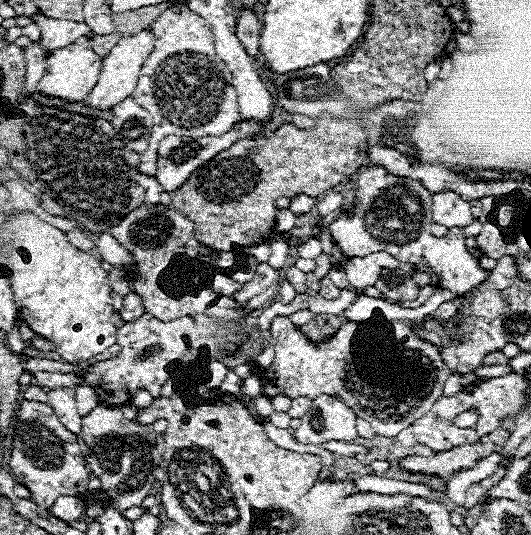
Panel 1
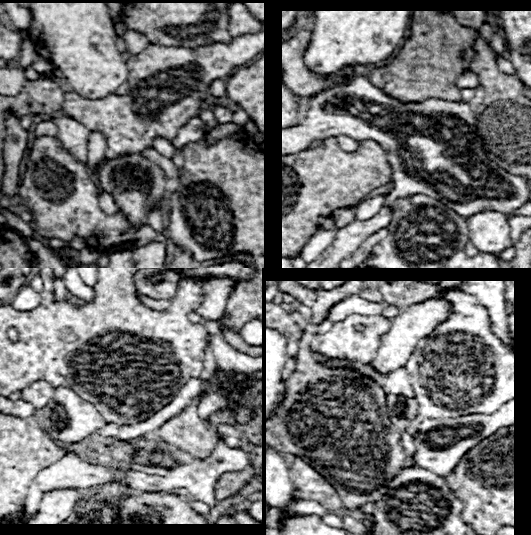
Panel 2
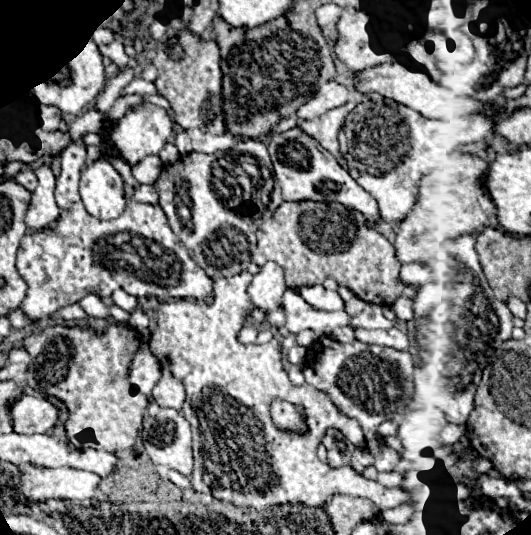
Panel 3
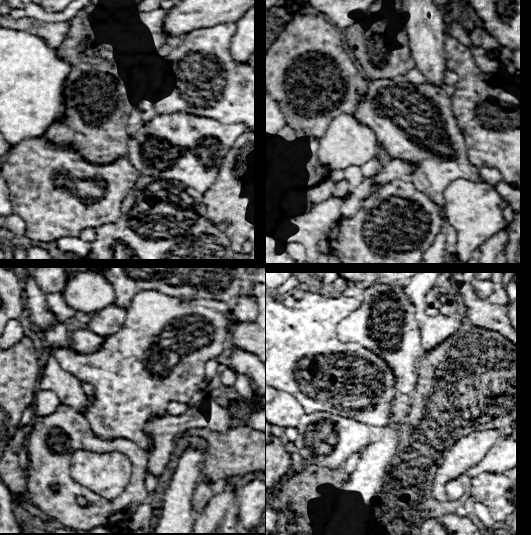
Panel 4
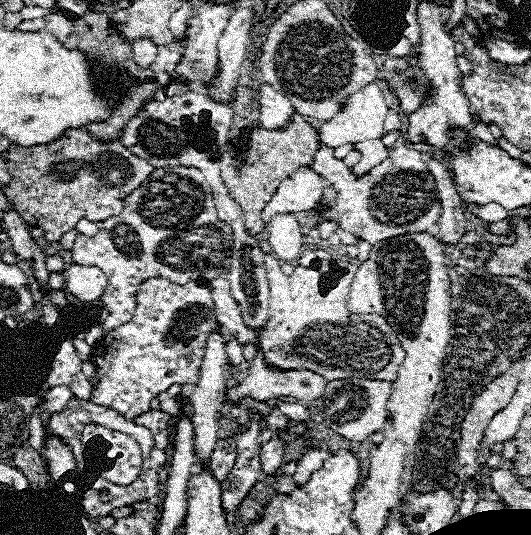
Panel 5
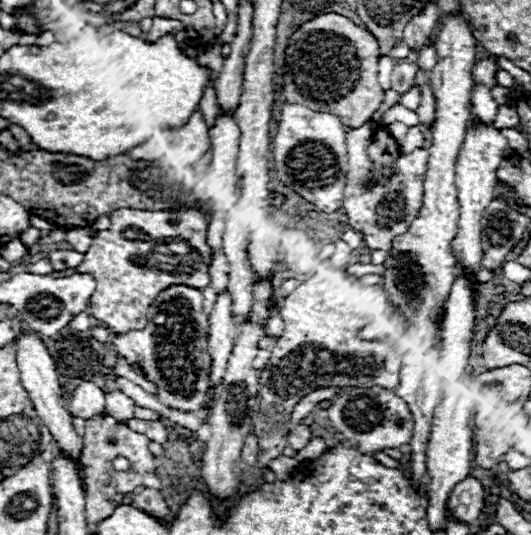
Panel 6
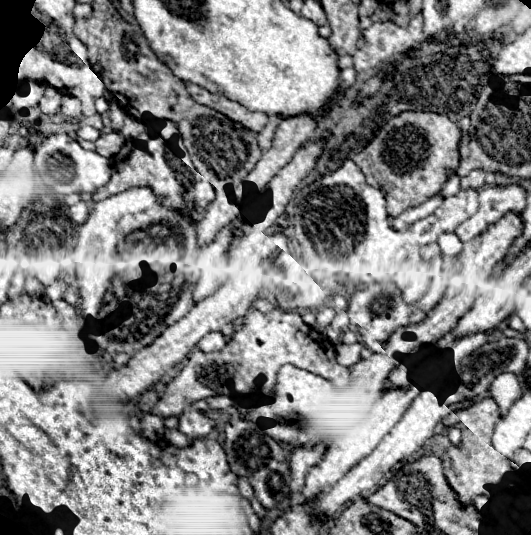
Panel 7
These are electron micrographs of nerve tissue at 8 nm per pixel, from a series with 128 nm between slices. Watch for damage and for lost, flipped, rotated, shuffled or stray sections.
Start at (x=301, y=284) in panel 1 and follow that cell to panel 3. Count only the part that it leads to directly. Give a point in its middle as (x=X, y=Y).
(x=242, y=458)

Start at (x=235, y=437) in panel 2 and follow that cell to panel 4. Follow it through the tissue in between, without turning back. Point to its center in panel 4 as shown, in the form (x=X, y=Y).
(x=467, y=453)

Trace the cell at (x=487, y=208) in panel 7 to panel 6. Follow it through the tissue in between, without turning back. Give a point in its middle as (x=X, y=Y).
(x=412, y=100)

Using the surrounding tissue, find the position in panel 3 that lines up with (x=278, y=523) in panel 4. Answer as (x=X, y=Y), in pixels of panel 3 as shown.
(x=69, y=452)

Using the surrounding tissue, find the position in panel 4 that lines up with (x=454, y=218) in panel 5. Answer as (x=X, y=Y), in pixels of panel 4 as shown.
(x=445, y=249)

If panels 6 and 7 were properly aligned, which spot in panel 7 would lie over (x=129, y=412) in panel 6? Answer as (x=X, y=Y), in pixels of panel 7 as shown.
(x=67, y=301)

